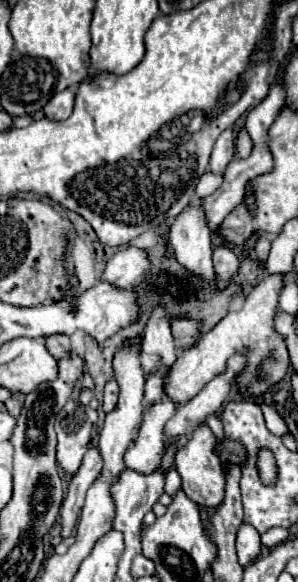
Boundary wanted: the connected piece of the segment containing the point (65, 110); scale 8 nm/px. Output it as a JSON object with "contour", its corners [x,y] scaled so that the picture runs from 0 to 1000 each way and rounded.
{"contour":[[[238,151],[191,158],[144,186],[151,203],[164,206],[225,206],[225,199],[238,199],[245,192],[245,179],[252,179],[252,158]]]}

